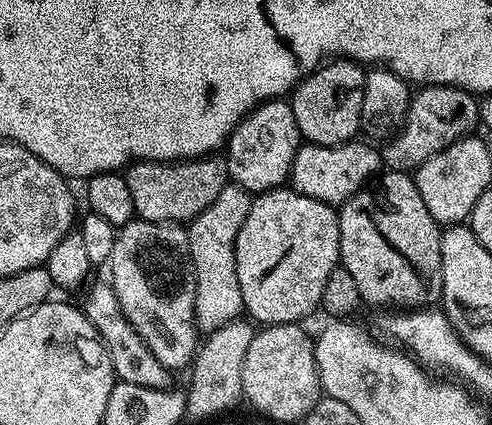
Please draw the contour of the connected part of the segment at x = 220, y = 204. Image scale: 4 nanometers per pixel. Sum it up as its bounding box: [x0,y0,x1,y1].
[187,183,253,334]

